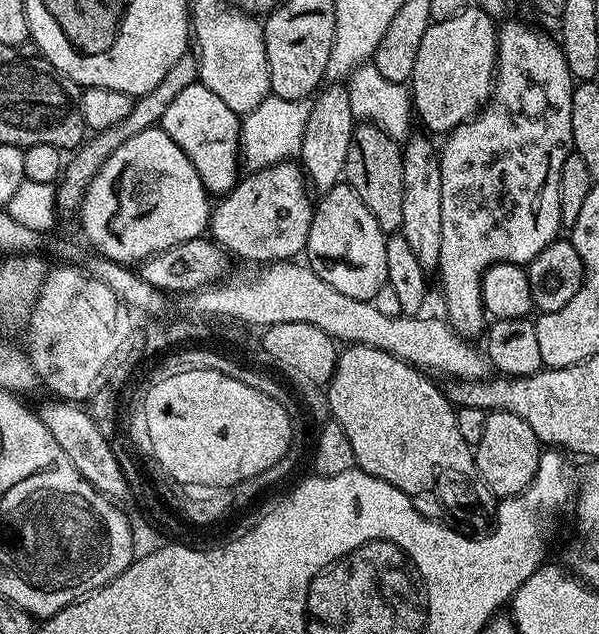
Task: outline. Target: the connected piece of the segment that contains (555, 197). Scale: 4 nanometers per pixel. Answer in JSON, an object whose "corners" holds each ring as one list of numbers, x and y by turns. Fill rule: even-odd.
{"corners":[[509,21,502,24,497,30,497,71,493,75,493,92,489,94,488,101,468,121,464,121,459,127,455,127,444,138,445,146,439,149,441,162,441,178,443,179,443,244,439,246,439,263,436,272,441,273,441,293,445,296,444,316,460,337,477,339,486,332,487,314,485,303,481,294,481,275,490,267,500,261,510,261,513,265,528,266,529,262,543,251,552,241,558,240,559,231,563,226,559,215,559,171,563,171,563,159,573,147,571,139,571,95,575,78,567,67,567,59,563,55,561,46,556,36,548,37,541,29,528,25,525,21]]}

